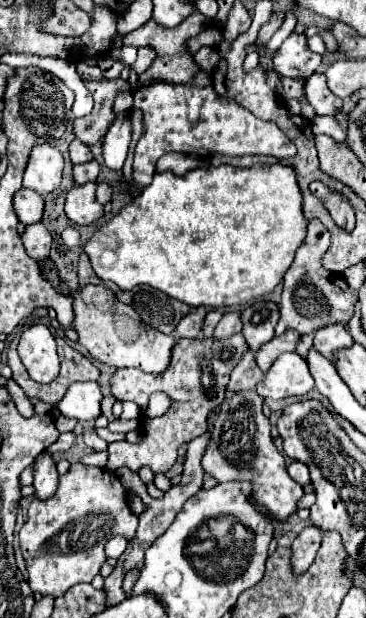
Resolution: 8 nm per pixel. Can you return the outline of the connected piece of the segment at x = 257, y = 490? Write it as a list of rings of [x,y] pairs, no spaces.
[[[235,391],[229,399],[225,399],[219,407],[219,413],[213,417],[211,441],[207,443],[207,449],[201,457],[201,465],[219,483],[221,481],[233,481],[233,479],[249,479],[253,483],[253,499],[261,507],[265,507],[273,519],[285,521],[289,515],[297,513],[295,503],[303,495],[303,489],[301,489],[299,483],[295,483],[289,477],[287,467],[285,467],[285,459],[273,445],[273,439],[271,439],[271,433],[269,433],[271,425],[269,425],[269,419],[263,415],[261,405],[263,405],[263,397],[259,397],[255,391]]]

